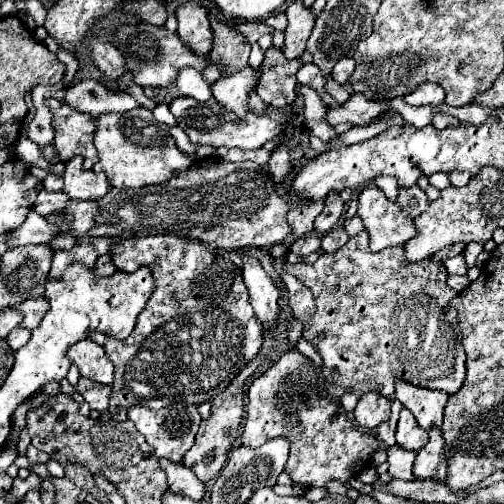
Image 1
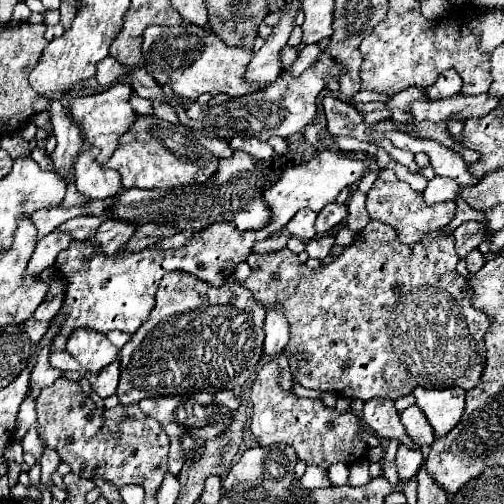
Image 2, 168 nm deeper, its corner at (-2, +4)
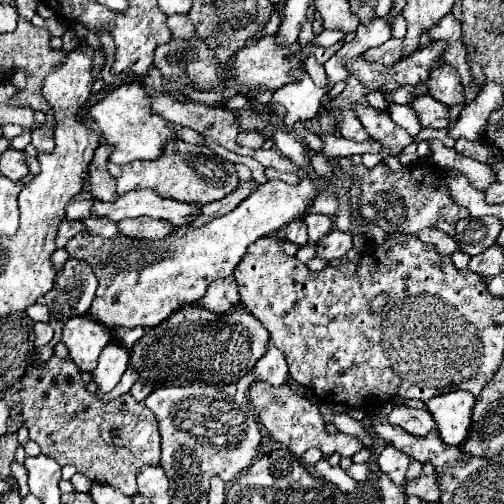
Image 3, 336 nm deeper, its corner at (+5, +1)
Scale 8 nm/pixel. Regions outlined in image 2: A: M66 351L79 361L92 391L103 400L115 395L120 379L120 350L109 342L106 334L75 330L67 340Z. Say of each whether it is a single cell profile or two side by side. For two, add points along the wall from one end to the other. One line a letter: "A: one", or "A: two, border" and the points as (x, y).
A: two, border (117, 357), (97, 373), (83, 373)

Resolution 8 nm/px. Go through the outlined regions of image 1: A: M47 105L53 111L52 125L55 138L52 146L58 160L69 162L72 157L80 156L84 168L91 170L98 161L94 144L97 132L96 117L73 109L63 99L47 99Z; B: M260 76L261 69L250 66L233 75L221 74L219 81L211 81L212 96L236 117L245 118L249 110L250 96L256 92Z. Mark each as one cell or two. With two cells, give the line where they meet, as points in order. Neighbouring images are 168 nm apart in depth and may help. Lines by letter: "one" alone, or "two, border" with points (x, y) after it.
A: one
B: one

